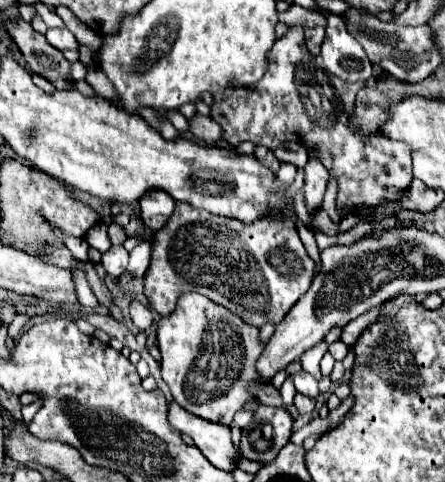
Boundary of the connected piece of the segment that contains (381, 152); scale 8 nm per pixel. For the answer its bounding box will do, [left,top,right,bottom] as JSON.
[211,26,413,212]

